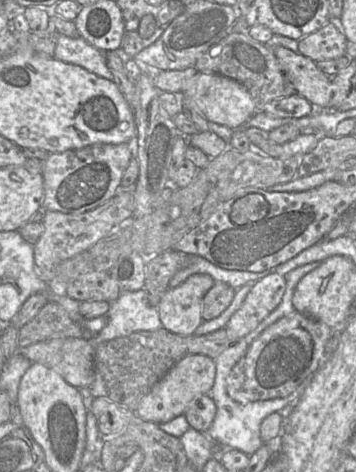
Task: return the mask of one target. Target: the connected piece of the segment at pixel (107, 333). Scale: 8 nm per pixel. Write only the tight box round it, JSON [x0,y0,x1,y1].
[87,289,163,347]

